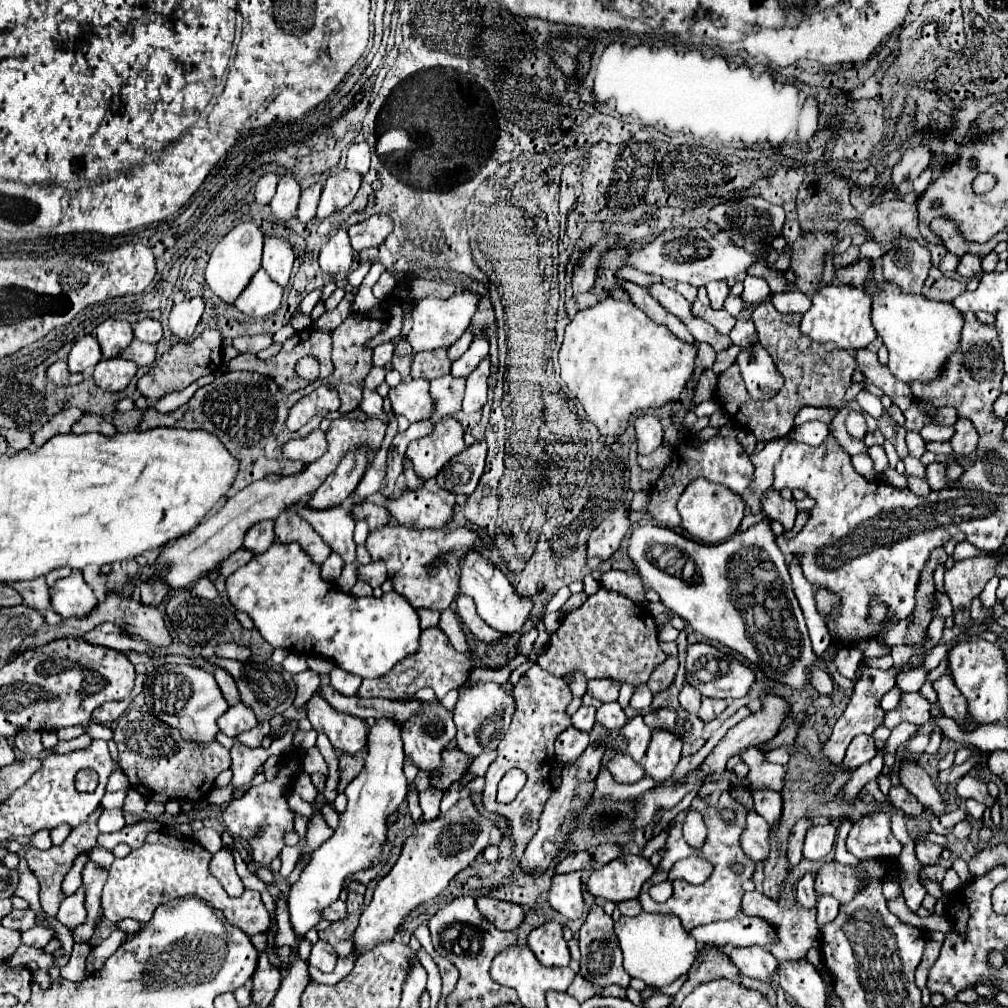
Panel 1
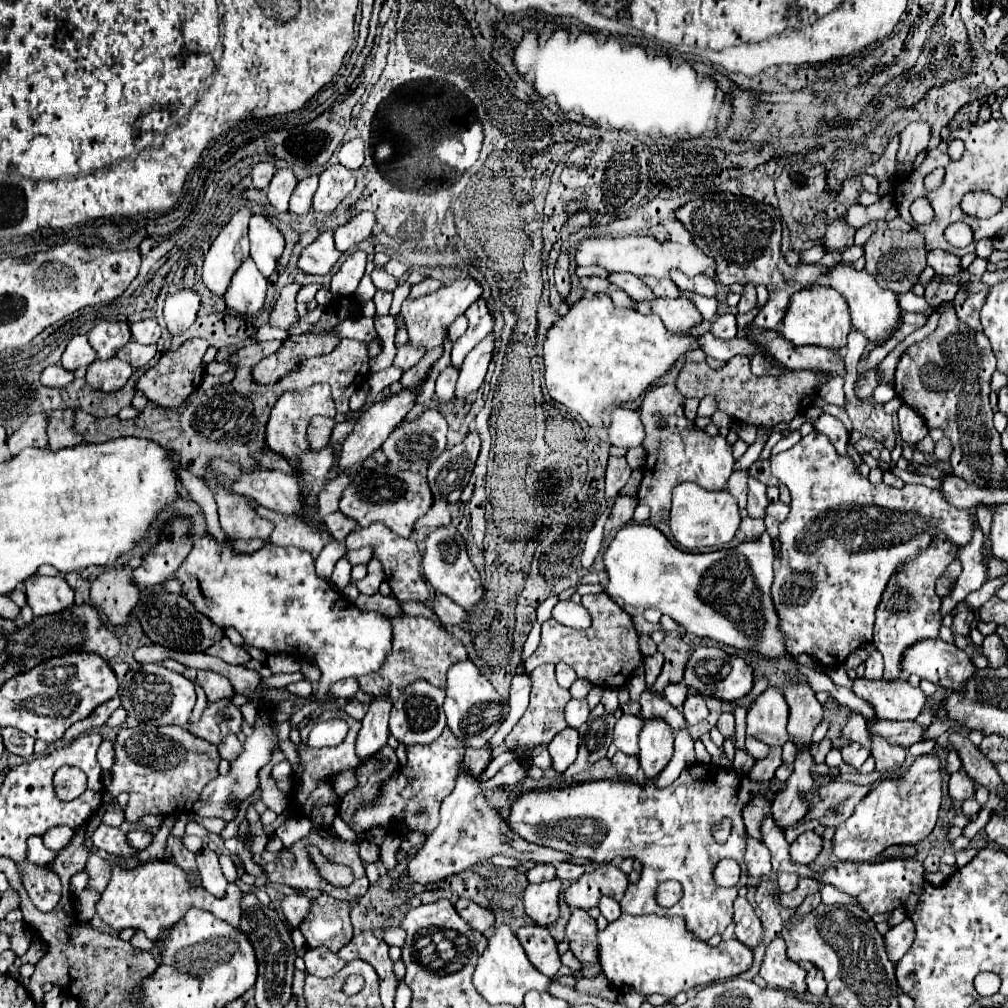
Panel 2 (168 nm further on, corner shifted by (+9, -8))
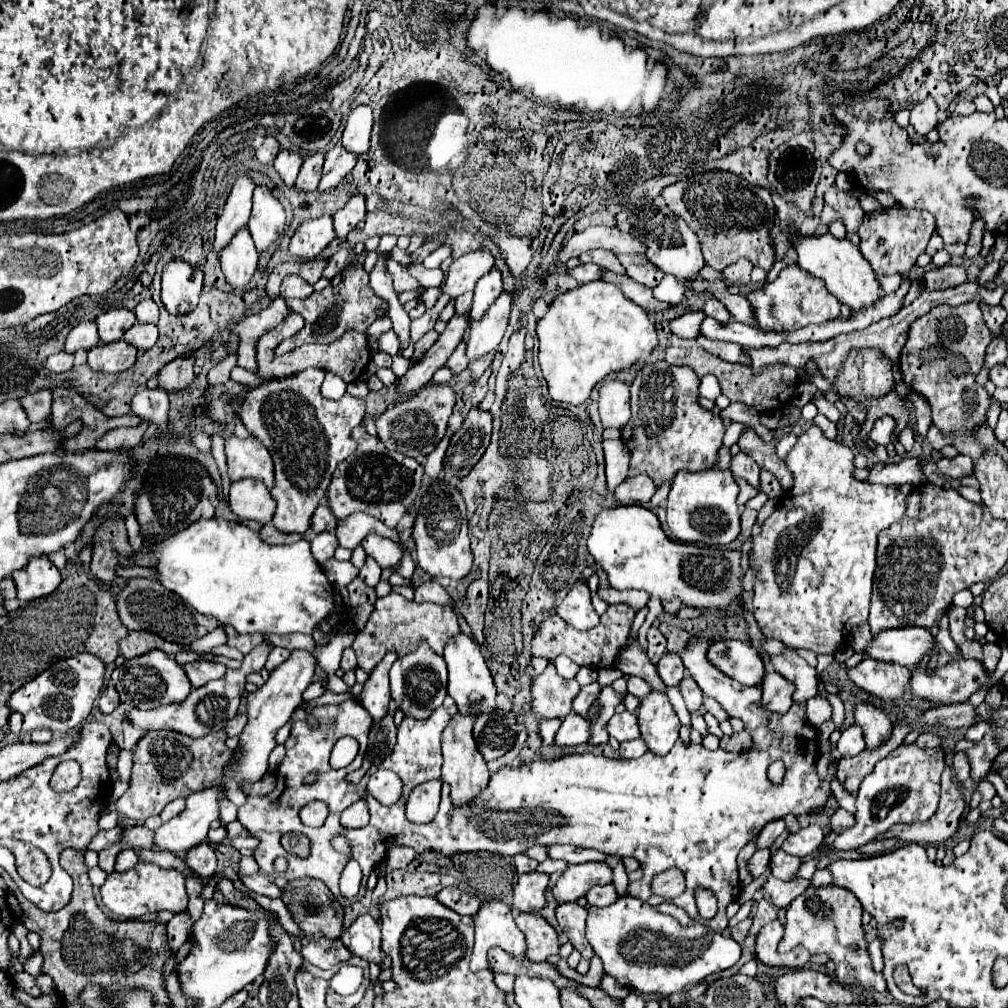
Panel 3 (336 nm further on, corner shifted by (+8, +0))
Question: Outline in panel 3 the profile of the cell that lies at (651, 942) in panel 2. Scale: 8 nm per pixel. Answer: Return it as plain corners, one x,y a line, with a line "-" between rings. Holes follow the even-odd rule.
628,895
608,907
588,909
586,939
602,959
604,971
618,983
642,993
660,993
662,997
736,965
742,951
730,935
714,933
710,927
690,919
688,913
674,903
650,905
-
704,935
708,937
706,949

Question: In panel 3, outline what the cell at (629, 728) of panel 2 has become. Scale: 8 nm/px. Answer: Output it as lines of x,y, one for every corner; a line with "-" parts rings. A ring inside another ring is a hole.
630,711
616,713
616,715
608,721
606,729
608,729
610,737
616,737
620,743
626,741
626,739
636,739
636,737
640,737
636,713
630,713

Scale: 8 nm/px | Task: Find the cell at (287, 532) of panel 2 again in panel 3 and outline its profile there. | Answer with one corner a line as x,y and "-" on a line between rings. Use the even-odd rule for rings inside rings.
306,369
288,379
268,381
262,387
250,389
240,403
240,421
258,441
264,443
264,447
270,451
272,461
274,461
272,497
276,499
278,507
276,507
272,523
282,533
306,533
306,529
310,527
310,517
314,509
318,507
320,499
326,495
334,469
338,467
340,461
344,461
356,449
356,443
352,441
350,431
352,427
362,423
366,403
364,399
356,399
350,393
346,393
338,401
328,401
320,395
322,381
324,381
322,369

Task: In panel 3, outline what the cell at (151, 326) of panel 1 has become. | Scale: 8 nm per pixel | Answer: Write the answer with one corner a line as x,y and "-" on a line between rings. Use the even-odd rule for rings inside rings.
144,299
134,309
136,319
142,323
156,323
158,321
158,305
152,299

